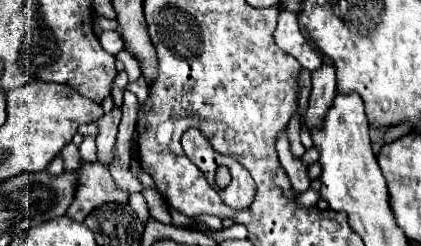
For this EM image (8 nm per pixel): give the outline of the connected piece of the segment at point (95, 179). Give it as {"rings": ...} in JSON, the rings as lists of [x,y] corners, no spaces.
{"rings":[[[86,162],[80,170],[78,178],[78,188],[74,196],[74,204],[70,204],[70,210],[66,216],[84,222],[84,218],[98,206],[106,202],[116,202],[116,204],[128,204],[126,192],[114,184],[114,178],[102,164],[98,162]]]}

